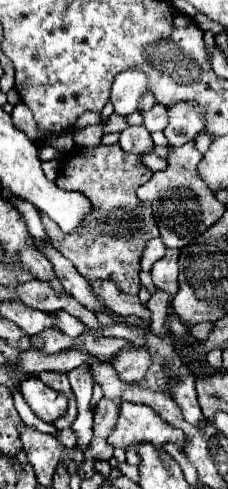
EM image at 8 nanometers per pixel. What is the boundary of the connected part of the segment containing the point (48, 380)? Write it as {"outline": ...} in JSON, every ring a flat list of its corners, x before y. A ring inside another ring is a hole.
{"outline":[[44,371,39,375,39,379,43,384,47,384,49,388,63,392,65,396,71,396,71,386,67,380,67,374,59,374,59,372]]}

